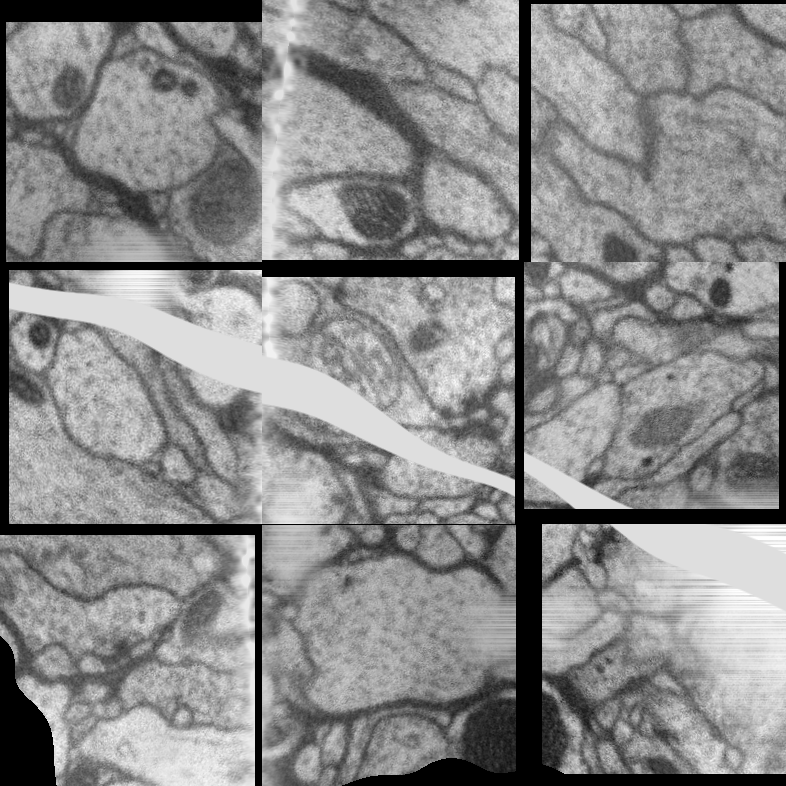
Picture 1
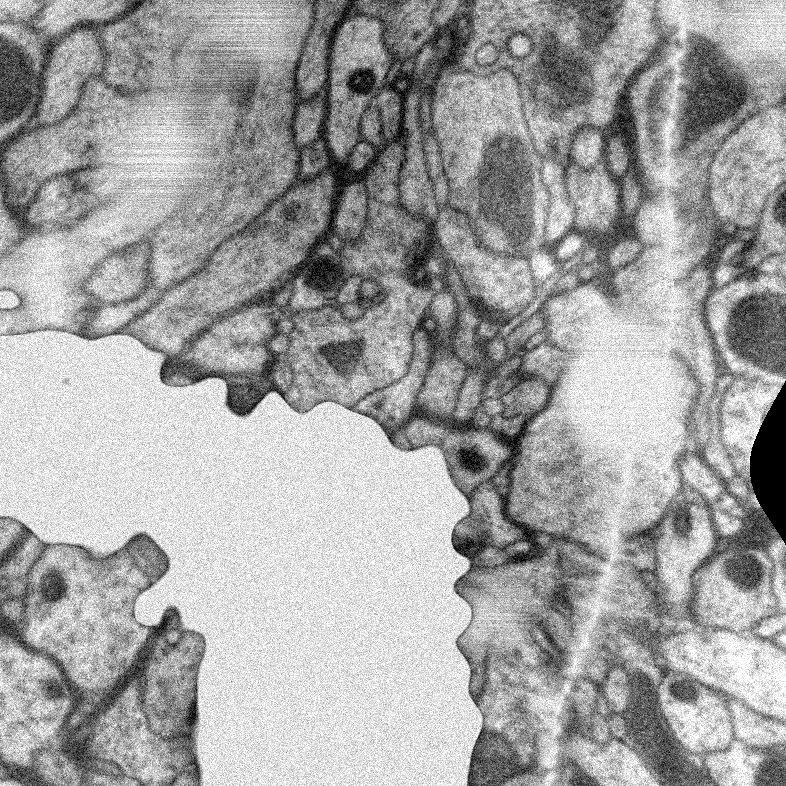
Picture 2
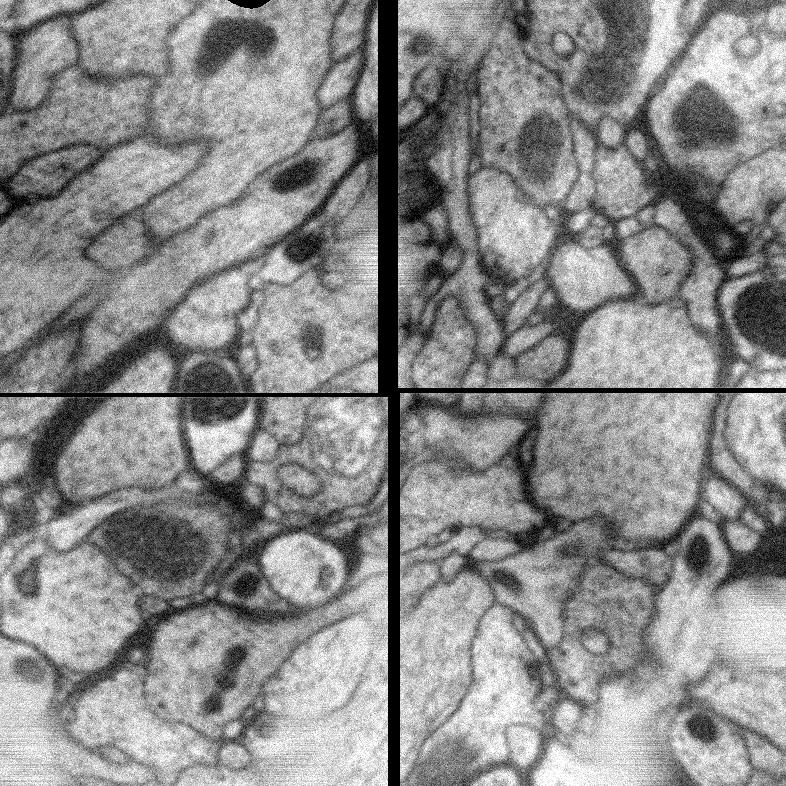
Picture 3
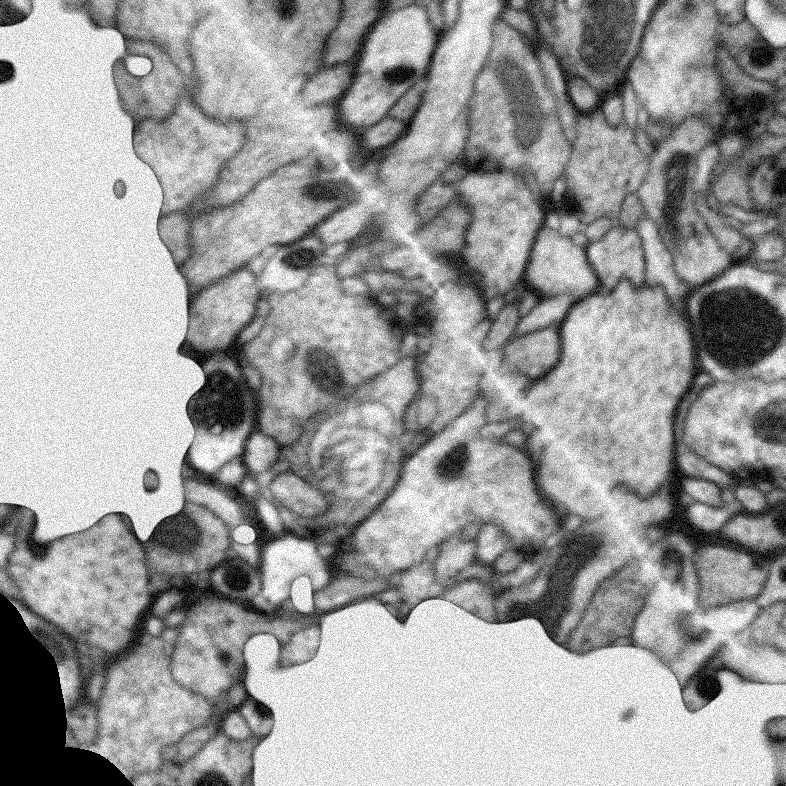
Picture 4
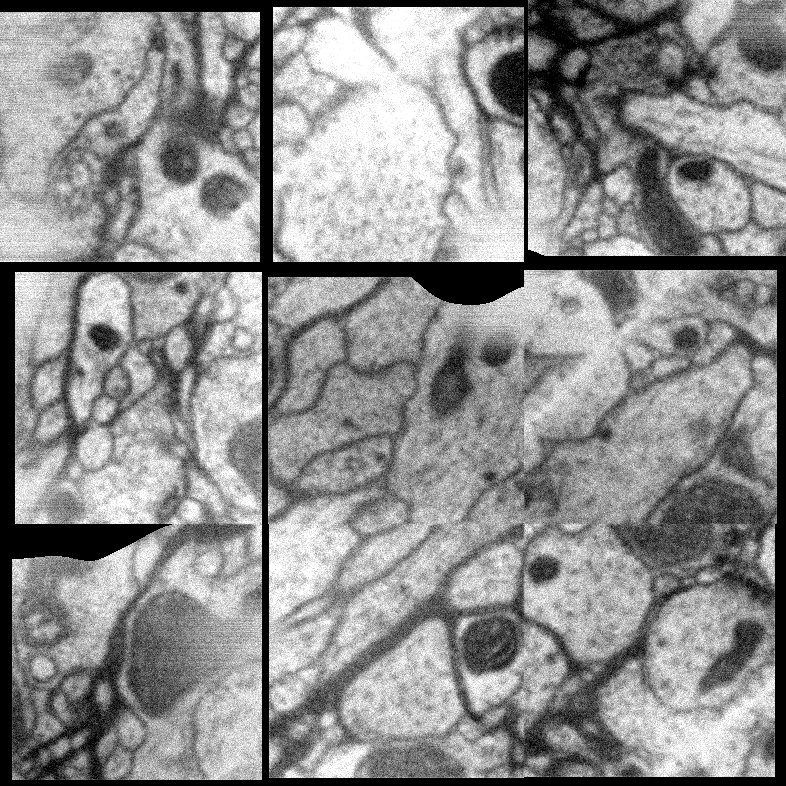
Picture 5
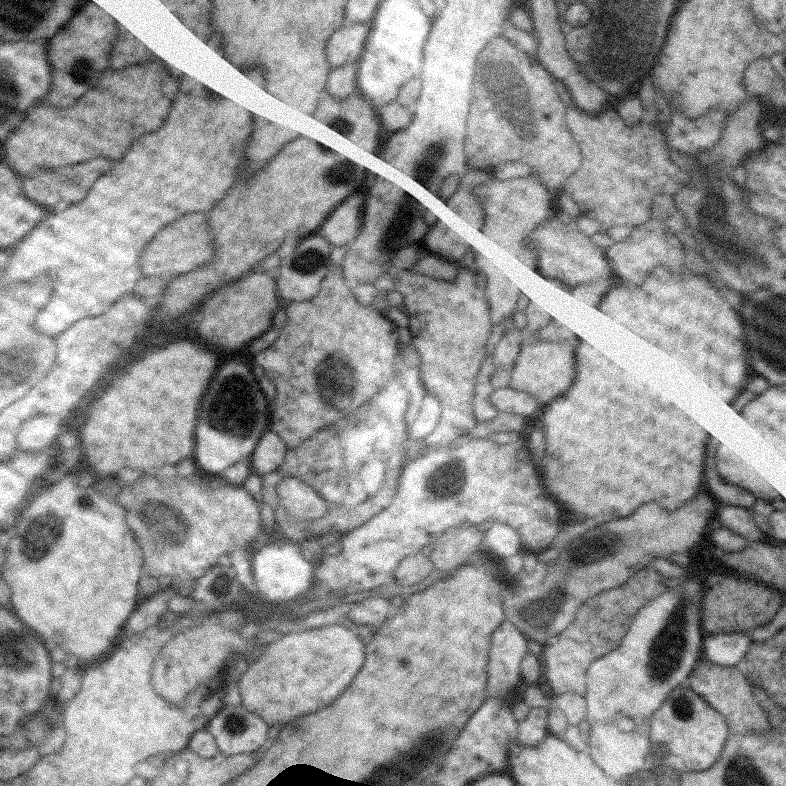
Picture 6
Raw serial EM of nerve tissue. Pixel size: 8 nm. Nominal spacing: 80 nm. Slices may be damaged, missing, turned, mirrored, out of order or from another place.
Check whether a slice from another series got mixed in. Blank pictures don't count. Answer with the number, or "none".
none

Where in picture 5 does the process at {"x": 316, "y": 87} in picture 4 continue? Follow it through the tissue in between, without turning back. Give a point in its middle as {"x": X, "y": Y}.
{"x": 48, "y": 386}

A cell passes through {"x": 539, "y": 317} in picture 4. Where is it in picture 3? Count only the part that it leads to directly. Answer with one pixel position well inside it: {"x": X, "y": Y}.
{"x": 519, "y": 342}

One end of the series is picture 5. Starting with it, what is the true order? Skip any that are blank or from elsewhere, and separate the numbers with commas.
5, 2, 3, 1, 4, 6

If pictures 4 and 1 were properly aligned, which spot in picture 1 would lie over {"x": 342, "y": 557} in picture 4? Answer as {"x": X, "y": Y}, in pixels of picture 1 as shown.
{"x": 245, "y": 413}

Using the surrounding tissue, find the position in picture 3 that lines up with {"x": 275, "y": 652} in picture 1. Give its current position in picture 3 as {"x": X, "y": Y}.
{"x": 611, "y": 540}

